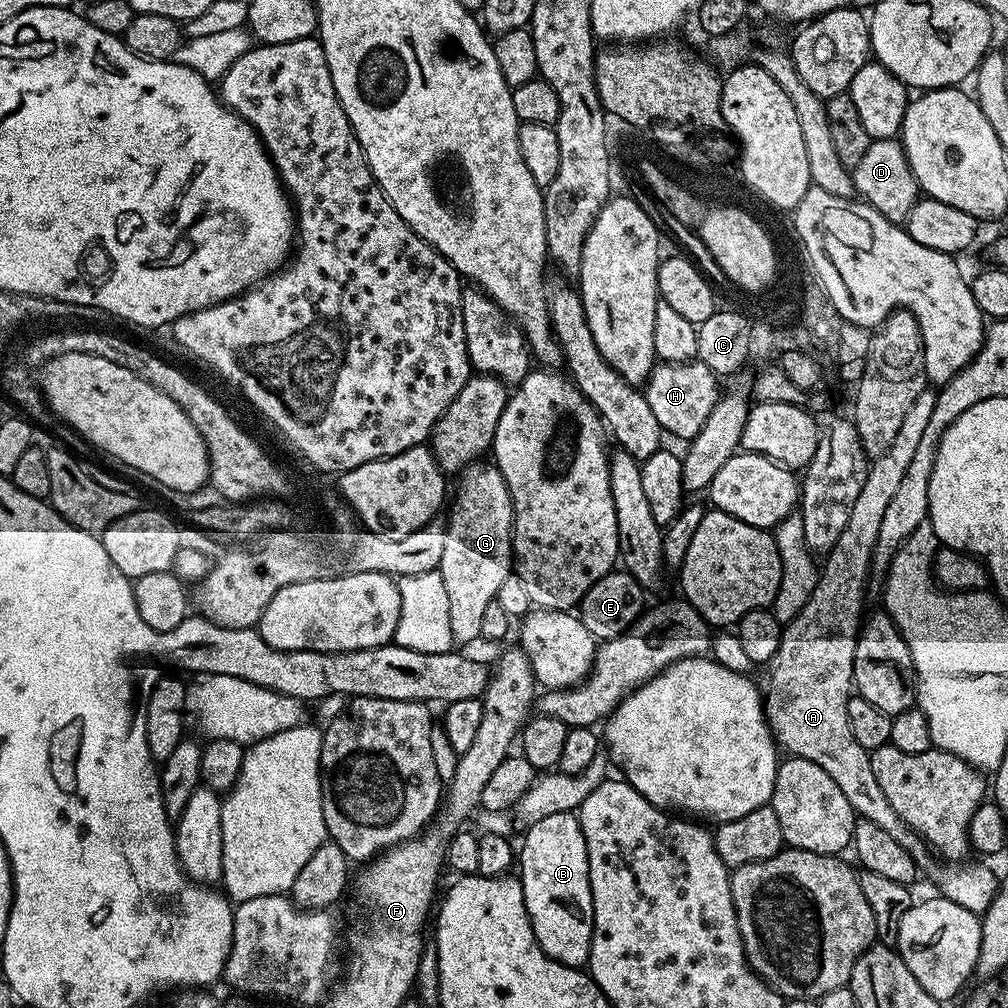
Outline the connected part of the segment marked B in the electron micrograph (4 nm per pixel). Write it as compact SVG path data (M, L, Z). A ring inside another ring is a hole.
M563 812L562 814L550 814L550 818L542 818L542 822L534 822L534 826L530 826L527 832L523 833L522 841L524 845L518 848L518 868L520 864L520 872L518 871L518 879L522 890L524 891L524 901L526 902L526 910L528 917L532 923L532 929L536 935L536 941L540 943L540 948L545 956L554 958L558 962L562 962L571 968L580 968L587 965L588 955L590 954L590 946L592 945L592 923L594 922L594 906L592 905L592 891L590 890L590 874L588 873L588 851L586 850L586 838L582 834L582 826L579 819L573 813Z

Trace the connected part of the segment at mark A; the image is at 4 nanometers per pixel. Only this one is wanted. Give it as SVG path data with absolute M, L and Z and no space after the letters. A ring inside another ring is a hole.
M926 390L918 394L918 398L914 398L914 406L906 410L906 418L902 418L902 427L898 429L894 442L890 442L890 450L886 450L886 454L871 461L866 482L862 482L862 491L854 501L846 527L842 529L838 542L834 542L834 546L823 557L824 568L822 564L816 577L816 584L812 587L812 593L796 617L783 625L778 650L766 665L768 681L762 684L762 699L768 727L772 729L772 735L776 737L776 743L783 751L785 748L792 756L801 756L822 766L822 770L826 770L826 774L830 774L830 778L838 782L842 794L846 794L846 802L850 802L859 819L874 822L874 826L886 830L886 834L890 834L890 838L894 838L894 842L898 842L898 846L902 846L910 854L910 858L914 858L917 869L924 870L929 867L928 876L936 883L935 891L939 895L946 897L950 902L958 902L958 906L966 906L966 910L983 914L990 906L990 902L994 902L996 891L1000 888L997 873L992 873L984 864L944 866L948 868L939 868L938 865L932 864L933 853L928 845L907 824L900 821L890 802L886 802L886 794L882 794L882 786L878 786L878 778L874 778L874 766L870 766L870 754L865 748L858 746L854 733L850 731L850 718L846 714L848 700L854 695L852 682L854 650L858 629L862 623L860 611L864 608L864 583L870 580L874 544L878 542L878 529L882 527L886 506L898 491L898 485L902 483L902 477L910 467L914 449L922 439L926 425L930 423L930 413L934 411L935 401L935 391Z

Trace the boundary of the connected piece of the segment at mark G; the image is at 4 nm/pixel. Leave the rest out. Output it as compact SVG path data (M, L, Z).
M477 462L459 473L456 501L446 519L442 562L438 571L446 582L450 605L450 634L457 645L472 644L486 628L486 606L496 598L498 586L514 572L512 554L512 499L495 463Z

